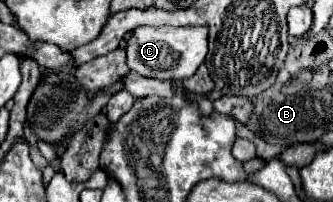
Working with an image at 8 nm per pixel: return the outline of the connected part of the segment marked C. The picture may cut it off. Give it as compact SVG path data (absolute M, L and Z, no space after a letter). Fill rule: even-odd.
M140 25L126 41L126 65L144 77L182 81L196 73L208 51L206 29L178 29L178 27L146 27Z

